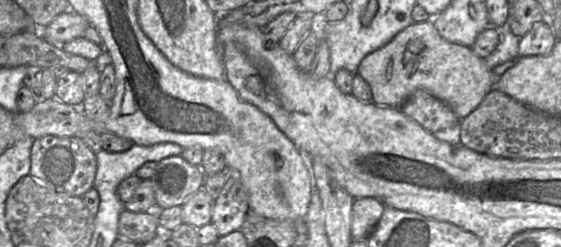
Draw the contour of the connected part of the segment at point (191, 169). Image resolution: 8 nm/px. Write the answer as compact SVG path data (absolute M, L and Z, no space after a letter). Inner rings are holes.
M169 156L157 164L157 171L151 178L156 199L156 208L160 210L181 206L194 193L202 189L206 179L200 165L192 165L179 156Z

